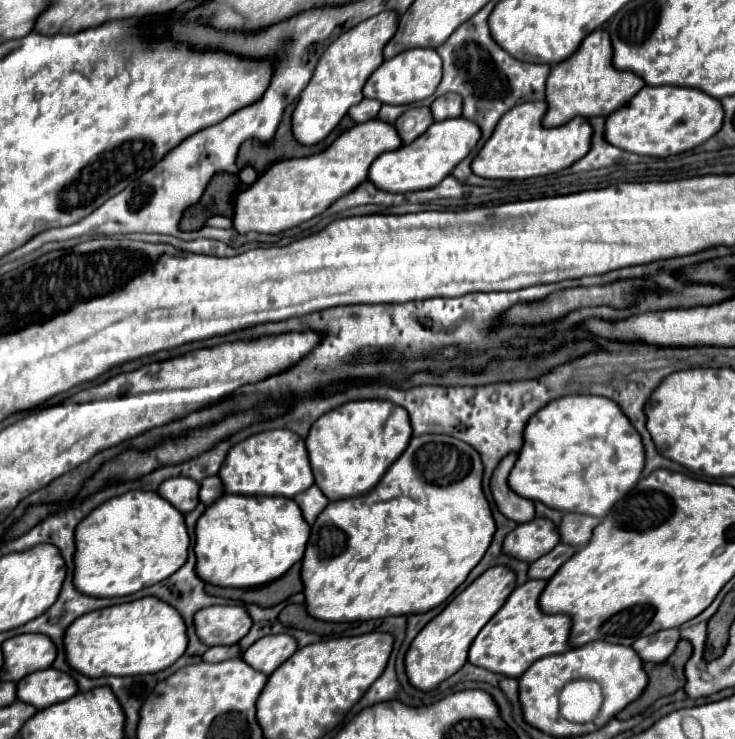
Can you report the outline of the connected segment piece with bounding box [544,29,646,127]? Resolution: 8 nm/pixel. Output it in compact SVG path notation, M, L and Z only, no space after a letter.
M596 29L568 61L562 61L552 69L546 85L548 117L544 117L544 125L560 127L578 115L588 119L598 115L608 117L616 109L622 109L644 85L644 79L638 75L614 69L610 35L606 29Z

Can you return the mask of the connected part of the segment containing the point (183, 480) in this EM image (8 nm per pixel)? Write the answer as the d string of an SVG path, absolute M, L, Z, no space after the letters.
M170 477L160 485L158 493L168 499L180 513L190 513L198 505L200 485L190 477Z

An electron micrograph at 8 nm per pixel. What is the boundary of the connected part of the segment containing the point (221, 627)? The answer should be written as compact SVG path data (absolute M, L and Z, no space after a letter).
M214 605L198 611L194 617L194 625L204 645L234 645L250 631L252 617L244 607Z

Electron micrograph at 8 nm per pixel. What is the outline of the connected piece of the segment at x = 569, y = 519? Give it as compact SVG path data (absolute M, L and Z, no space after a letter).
M564 513L562 523L560 523L560 539L568 545L582 547L592 539L594 527L600 523L600 519L590 517L590 515L580 515L580 513Z

